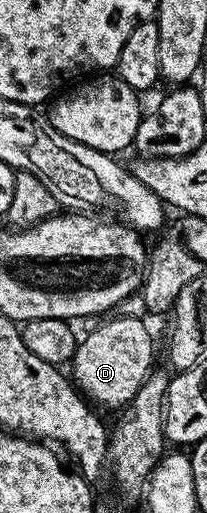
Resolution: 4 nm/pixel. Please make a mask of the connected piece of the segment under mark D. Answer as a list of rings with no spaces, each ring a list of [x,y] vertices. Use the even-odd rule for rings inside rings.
[[[119,315],[113,318],[113,321],[105,320],[96,330],[83,334],[70,362],[70,377],[77,390],[89,402],[119,410],[131,403],[134,395],[138,395],[142,383],[153,372],[154,366],[152,337],[144,326],[145,322]]]

